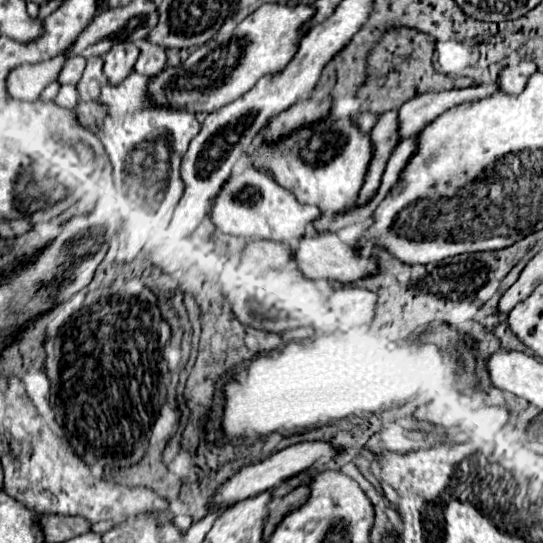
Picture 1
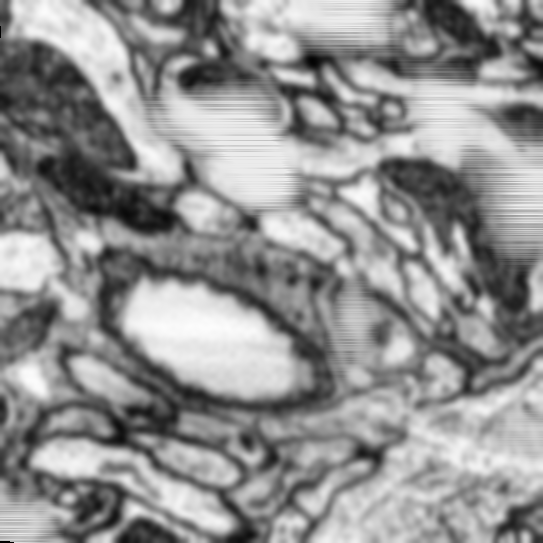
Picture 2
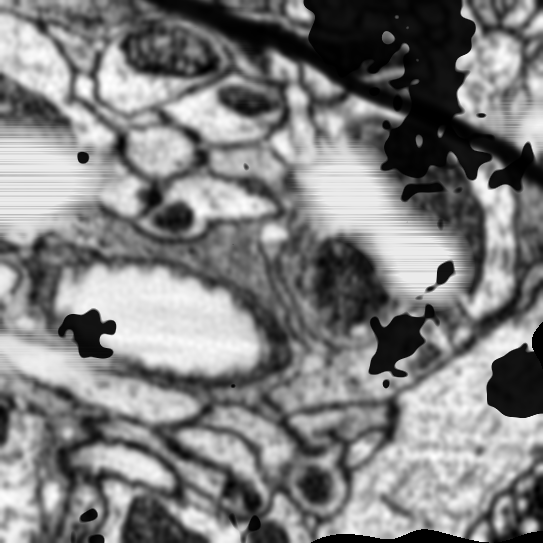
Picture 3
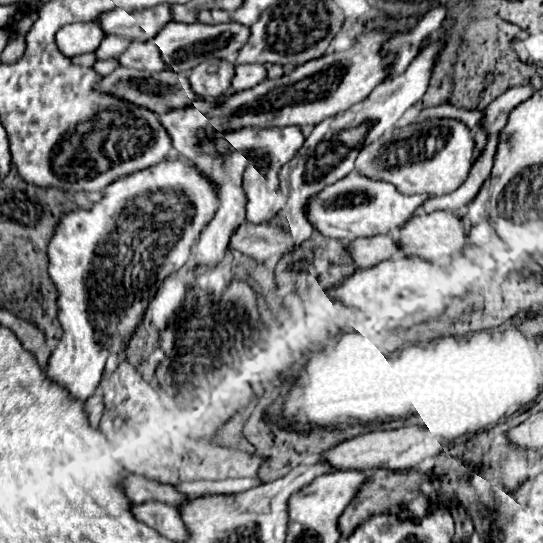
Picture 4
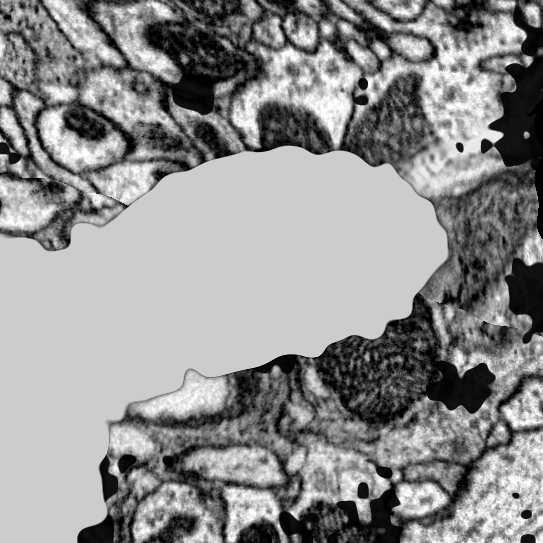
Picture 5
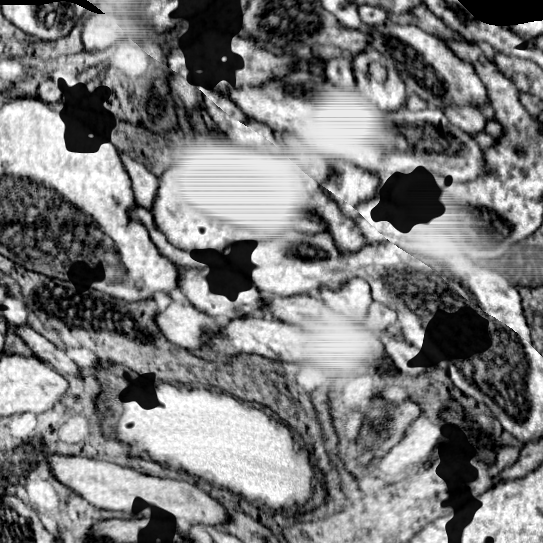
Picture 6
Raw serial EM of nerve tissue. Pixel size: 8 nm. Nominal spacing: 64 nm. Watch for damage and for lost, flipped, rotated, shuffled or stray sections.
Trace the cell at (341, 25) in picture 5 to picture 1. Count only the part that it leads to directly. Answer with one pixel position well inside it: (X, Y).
(73, 69)

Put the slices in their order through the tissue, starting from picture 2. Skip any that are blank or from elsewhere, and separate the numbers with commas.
2, 6, 3, 4, 1, 5

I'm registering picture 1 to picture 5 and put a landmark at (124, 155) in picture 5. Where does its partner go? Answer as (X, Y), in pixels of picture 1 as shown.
(289, 182)

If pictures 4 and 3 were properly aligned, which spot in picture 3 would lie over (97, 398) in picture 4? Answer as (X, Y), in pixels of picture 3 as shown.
(464, 333)

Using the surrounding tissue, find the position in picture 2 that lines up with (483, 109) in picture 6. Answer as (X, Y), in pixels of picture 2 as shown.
(510, 13)

